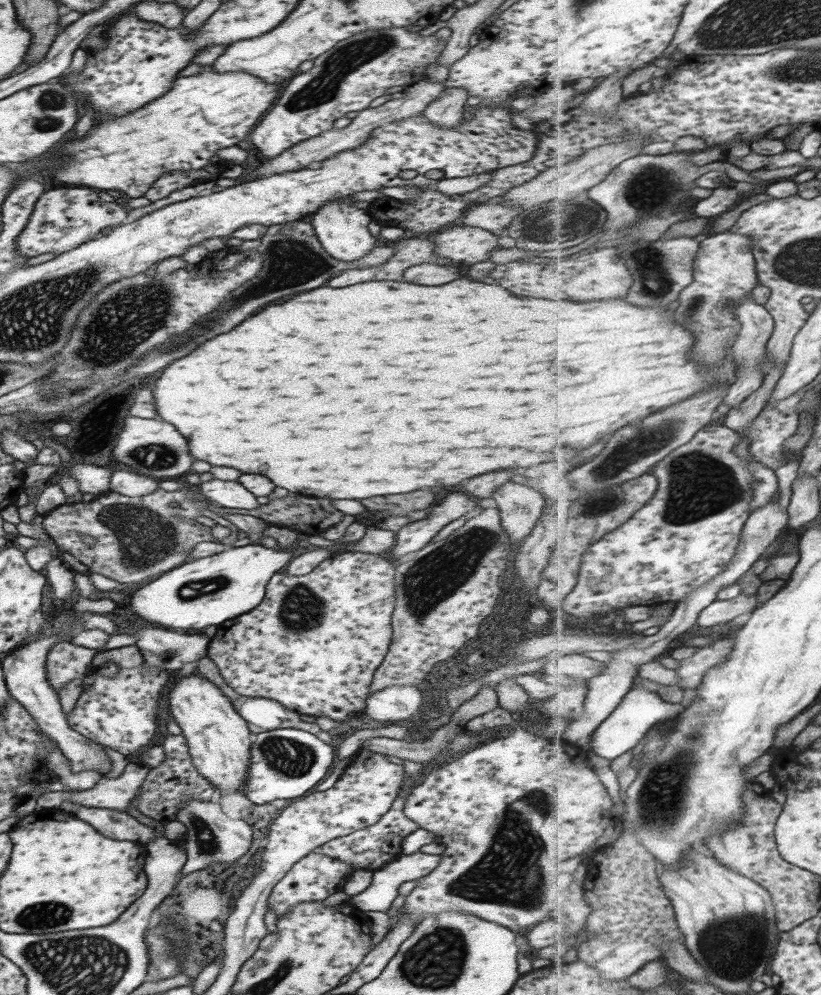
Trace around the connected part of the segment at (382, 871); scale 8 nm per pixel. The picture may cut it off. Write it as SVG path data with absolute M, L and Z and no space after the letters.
M419 851L401 854L395 860L390 860L381 868L372 871L369 886L361 893L350 896L348 903L363 912L386 912L400 884L424 877L439 863L440 855L423 854Z

